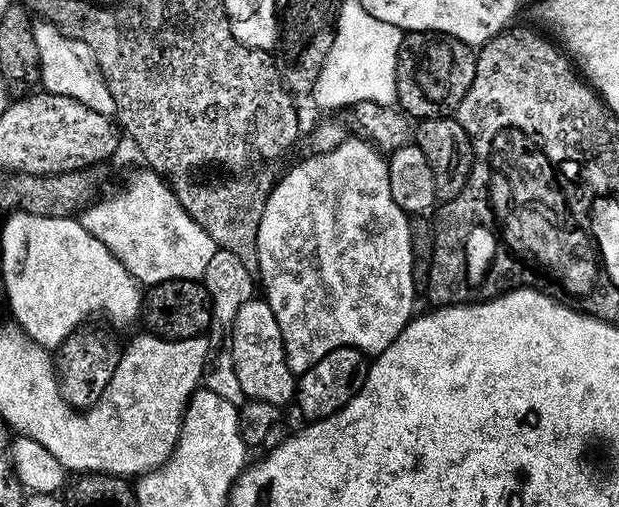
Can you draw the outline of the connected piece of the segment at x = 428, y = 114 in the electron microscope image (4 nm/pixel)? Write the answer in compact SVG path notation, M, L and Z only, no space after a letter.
M442 32L408 33L397 67L400 107L417 122L452 117L475 82L477 57L474 49L454 36L444 36Z

